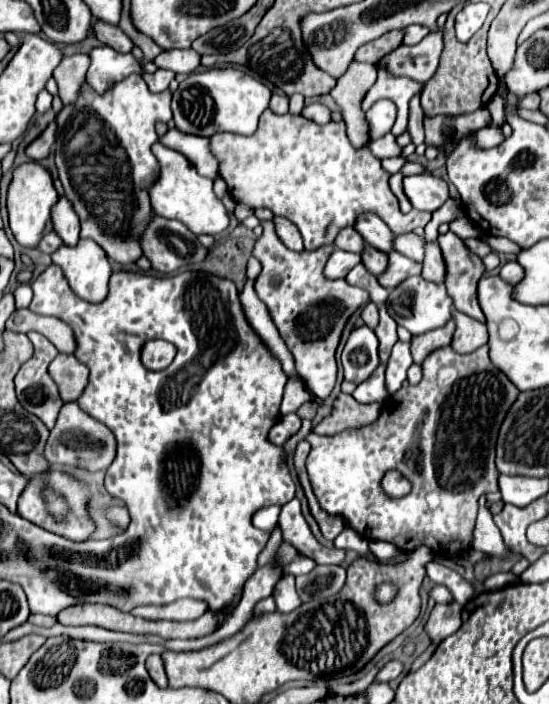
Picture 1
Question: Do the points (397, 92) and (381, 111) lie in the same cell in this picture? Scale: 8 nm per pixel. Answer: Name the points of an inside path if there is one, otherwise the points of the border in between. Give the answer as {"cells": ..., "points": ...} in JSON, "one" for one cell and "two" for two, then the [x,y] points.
{"cells":"two","points":[[365,113],[379,99],[391,100],[397,106],[397,118],[391,133]]}

